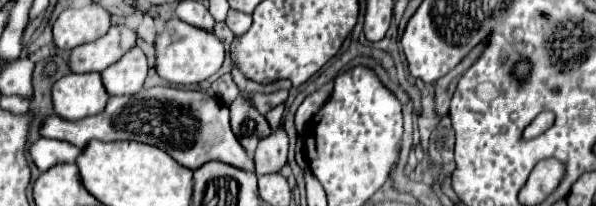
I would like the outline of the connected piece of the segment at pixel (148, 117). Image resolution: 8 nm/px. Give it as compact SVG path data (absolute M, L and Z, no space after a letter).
M155 86L133 96L113 96L101 114L81 120L63 120L51 114L43 120L39 134L85 148L89 140L137 140L165 150L173 160L189 170L197 170L207 162L225 162L245 172L255 172L253 156L239 144L229 124L229 108L205 92L183 90L173 86Z

